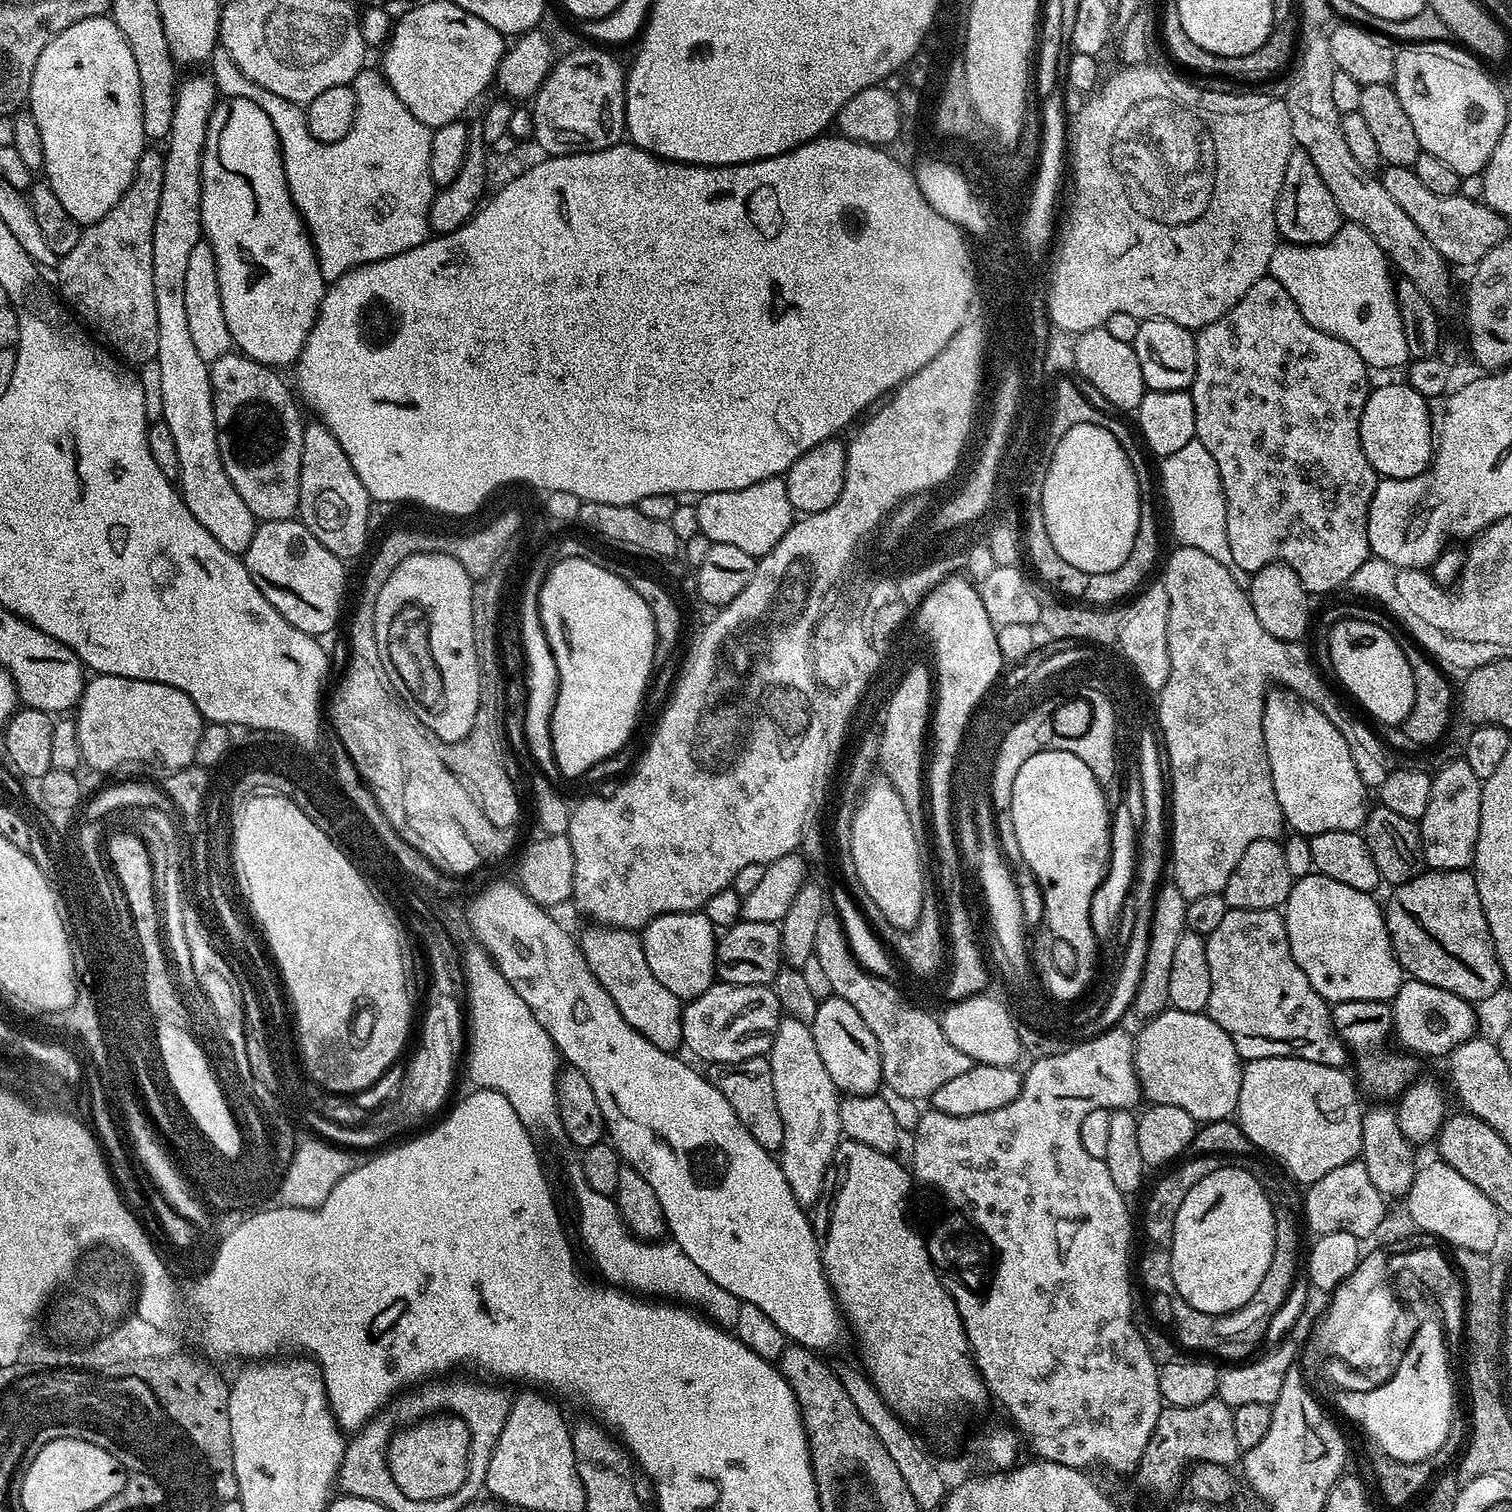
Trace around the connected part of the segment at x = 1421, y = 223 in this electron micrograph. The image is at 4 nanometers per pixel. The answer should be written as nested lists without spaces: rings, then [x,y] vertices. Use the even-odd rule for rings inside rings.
[[[1390,164],[1379,173],[1379,177],[1382,186],[1386,186],[1386,194],[1390,194],[1390,198],[1394,198],[1402,210],[1406,210],[1414,226],[1418,226],[1418,230],[1430,238],[1434,250],[1438,250],[1438,254],[1442,254],[1449,265],[1474,266],[1486,254],[1490,254],[1498,242],[1510,235],[1509,217],[1498,214],[1479,199],[1471,200],[1465,194],[1439,196],[1426,190],[1426,186],[1418,182],[1412,168]]]

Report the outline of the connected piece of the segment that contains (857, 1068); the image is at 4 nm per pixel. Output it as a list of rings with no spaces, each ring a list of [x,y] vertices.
[[[834,995],[819,1001],[810,1027],[822,1066],[826,1066],[837,1090],[850,1096],[870,1096],[881,1091],[884,1075],[878,1038],[870,1034],[870,1026],[866,1026],[862,1014],[850,1002]]]

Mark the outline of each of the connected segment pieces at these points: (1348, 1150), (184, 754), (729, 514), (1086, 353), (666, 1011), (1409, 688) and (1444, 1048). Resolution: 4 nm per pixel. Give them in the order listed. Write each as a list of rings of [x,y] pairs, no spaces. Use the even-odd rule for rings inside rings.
[[[1275,1056],[1247,1061],[1242,1068],[1242,1082],[1238,1090],[1235,1119],[1244,1132],[1249,1145],[1269,1152],[1282,1165],[1283,1171],[1297,1185],[1307,1186],[1318,1182],[1330,1170],[1346,1166],[1346,1162],[1360,1156],[1362,1146],[1362,1118],[1358,1084],[1347,1076],[1344,1068],[1322,1066],[1318,1062],[1300,1060],[1296,1056]]]
[[[99,674],[85,683],[74,719],[84,764],[96,772],[112,772],[119,764],[155,756],[168,770],[185,768],[195,761],[198,738],[206,723],[194,702],[174,686]]]
[[[779,476],[754,482],[754,486],[746,486],[742,490],[705,492],[695,501],[695,505],[700,532],[706,534],[706,538],[710,538],[713,544],[739,546],[746,550],[746,554],[757,558],[774,550],[774,546],[778,546],[786,530],[790,530],[794,523],[790,494],[786,494],[786,486]]]
[[[1103,326],[1081,332],[1075,337],[1075,340],[1072,360],[1076,363],[1077,374],[1081,376],[1079,379],[1085,385],[1088,383],[1105,400],[1103,403],[1109,409],[1117,408],[1117,410],[1112,409],[1117,413],[1135,413],[1146,391],[1142,378],[1142,366],[1138,366],[1138,354],[1135,347],[1118,338],[1113,338],[1110,330],[1106,330]]]
[[[591,926],[584,933],[579,933],[580,952],[586,958],[586,966],[598,978],[602,990],[614,998],[618,1014],[634,1026],[658,1050],[675,1053],[683,1045],[682,1038],[682,1001],[650,971],[644,953],[644,941],[635,931],[611,926]]]
[[[1368,618],[1356,620],[1340,620],[1329,630],[1328,644],[1330,662],[1333,663],[1331,675],[1340,679],[1340,684],[1373,716],[1384,724],[1403,725],[1404,719],[1410,714],[1416,698],[1414,670],[1404,653],[1404,645],[1395,640],[1380,624]]]
[[[1405,979],[1391,1005],[1394,1040],[1396,1036],[1397,1042],[1404,1047],[1401,1049],[1412,1054],[1421,1052],[1424,1056],[1444,1058],[1459,1044],[1473,1039],[1478,1032],[1476,1009],[1469,1001],[1421,980]]]

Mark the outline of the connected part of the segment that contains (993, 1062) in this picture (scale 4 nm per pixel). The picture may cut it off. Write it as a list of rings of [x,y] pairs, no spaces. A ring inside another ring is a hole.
[[[989,994],[971,996],[965,1000],[949,1003],[944,1016],[939,1017],[946,1038],[950,1038],[950,1046],[958,1046],[962,1054],[966,1054],[977,1064],[990,1066],[1013,1067],[1016,1059],[1022,1056],[1022,1045],[1019,1040],[1017,1021],[1010,1008]]]

